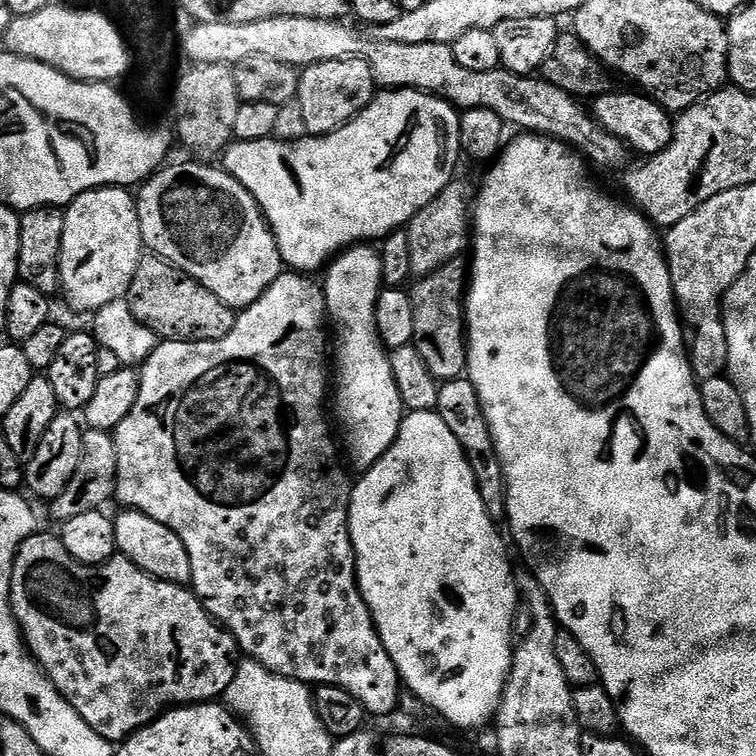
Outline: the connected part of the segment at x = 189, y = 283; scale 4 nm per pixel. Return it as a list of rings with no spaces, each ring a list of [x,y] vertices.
[[[145,255],[138,270],[134,270],[134,282],[130,282],[126,297],[130,310],[142,326],[146,326],[161,341],[210,342],[221,340],[234,330],[237,313],[223,304],[206,286],[179,272],[173,264],[167,264],[159,256]]]

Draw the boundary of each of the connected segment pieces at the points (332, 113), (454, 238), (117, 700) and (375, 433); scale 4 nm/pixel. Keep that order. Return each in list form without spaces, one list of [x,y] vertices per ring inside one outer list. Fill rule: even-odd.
[[[338,60],[333,64],[313,64],[303,69],[298,103],[308,127],[308,136],[323,138],[347,128],[365,106],[372,103],[377,92],[378,85],[370,66],[360,60]]]
[[[449,188],[434,203],[428,204],[406,230],[410,238],[410,268],[413,277],[420,279],[449,261],[459,259],[462,250],[465,251],[469,245],[471,224],[471,199],[467,199],[462,192],[456,192],[454,188]]]
[[[43,530],[37,531],[30,538],[22,542],[22,546],[16,552],[16,561],[12,567],[12,616],[16,625],[20,628],[20,634],[24,638],[25,645],[40,669],[50,678],[53,686],[82,714],[82,718],[102,738],[113,742],[123,742],[129,736],[133,736],[139,728],[152,724],[159,716],[177,707],[190,704],[207,704],[216,702],[223,697],[226,686],[234,679],[236,665],[242,659],[240,648],[236,645],[236,638],[224,627],[223,624],[212,619],[212,616],[204,608],[204,602],[192,591],[191,587],[182,584],[171,584],[165,580],[156,580],[150,574],[143,572],[138,566],[134,566],[132,560],[125,556],[115,555],[104,564],[83,564],[74,558],[62,546],[59,535]]]
[[[353,246],[339,253],[327,265],[323,276],[324,307],[331,331],[334,333],[334,396],[336,392],[336,420],[344,431],[342,452],[346,460],[348,455],[347,463],[352,463],[357,468],[357,473],[363,474],[388,453],[406,415],[404,399],[394,378],[390,352],[381,342],[376,325],[376,307],[384,288],[380,253],[372,246]]]

